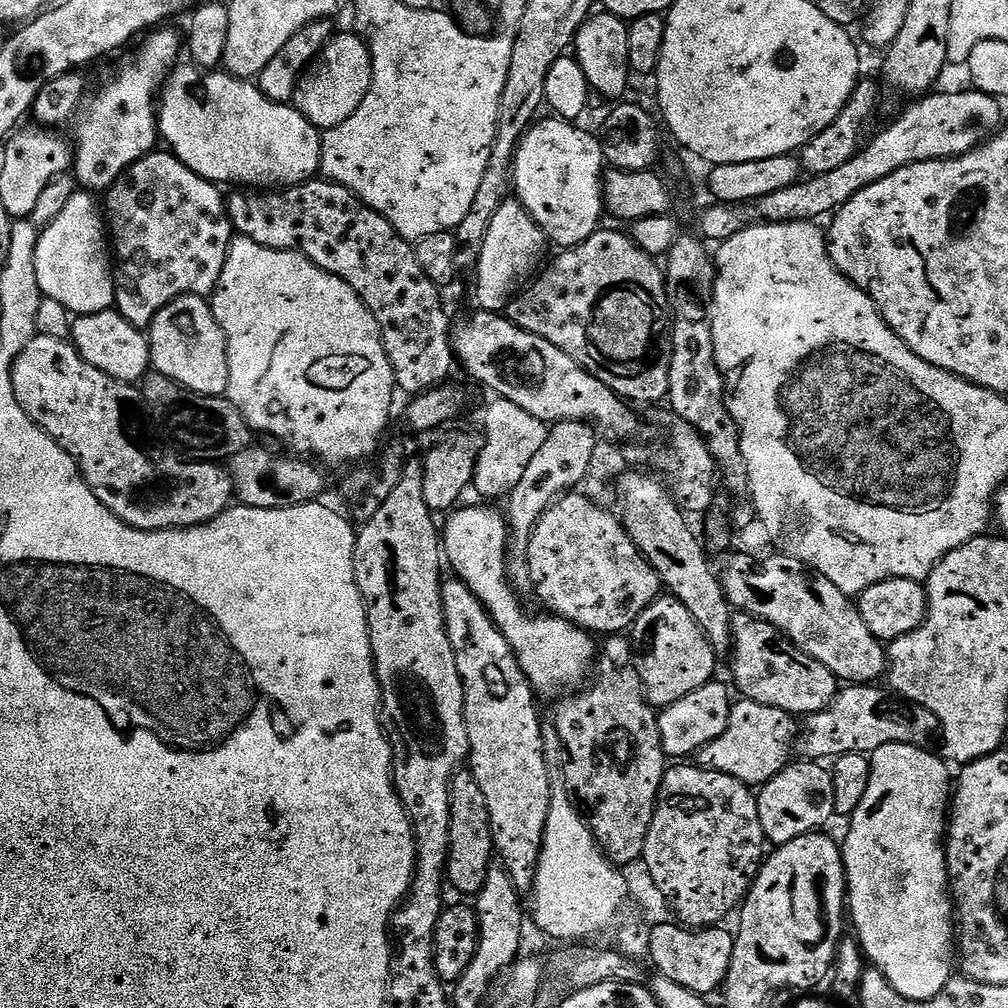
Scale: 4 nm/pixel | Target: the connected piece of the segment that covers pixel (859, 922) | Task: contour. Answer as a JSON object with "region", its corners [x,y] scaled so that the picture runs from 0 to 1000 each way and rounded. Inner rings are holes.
{"region":[[[902,738],[875,740],[869,746],[864,747],[863,780],[859,784],[859,789],[855,791],[851,804],[847,804],[843,812],[842,817],[845,818],[841,821],[841,830],[835,833],[839,870],[839,901],[843,906],[844,920],[845,917],[849,920],[848,932],[858,949],[880,970],[883,978],[887,978],[891,986],[904,992],[927,990],[946,967],[946,894],[942,888],[940,846],[938,844],[938,811],[942,806],[942,770],[940,774],[941,759],[930,747],[929,750],[921,742],[912,742]]]}

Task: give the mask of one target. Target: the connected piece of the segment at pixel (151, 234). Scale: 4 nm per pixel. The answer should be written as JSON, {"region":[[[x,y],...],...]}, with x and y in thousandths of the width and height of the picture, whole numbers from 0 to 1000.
{"region":[[[152,149],[129,164],[106,188],[105,222],[113,251],[115,275],[114,309],[134,325],[143,327],[164,304],[178,294],[209,295],[220,276],[232,227],[226,215],[224,194],[210,180],[192,173],[170,150]]]}

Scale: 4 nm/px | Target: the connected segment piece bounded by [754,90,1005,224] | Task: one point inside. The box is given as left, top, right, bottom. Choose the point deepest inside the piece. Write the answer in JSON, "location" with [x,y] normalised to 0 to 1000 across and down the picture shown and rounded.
{"location":[927,126]}

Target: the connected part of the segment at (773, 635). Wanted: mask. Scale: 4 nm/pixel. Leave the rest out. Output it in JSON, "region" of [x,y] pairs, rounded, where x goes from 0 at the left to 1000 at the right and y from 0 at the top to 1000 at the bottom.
{"region":[[[731,606],[726,613],[726,671],[730,674],[729,686],[739,694],[747,694],[756,700],[768,700],[772,704],[780,704],[785,710],[791,712],[801,712],[807,710],[809,706],[819,704],[823,696],[827,696],[831,686],[831,676],[829,670],[815,657],[804,653],[781,631],[777,631],[764,617],[754,615],[750,611],[743,611],[740,607]]]}

